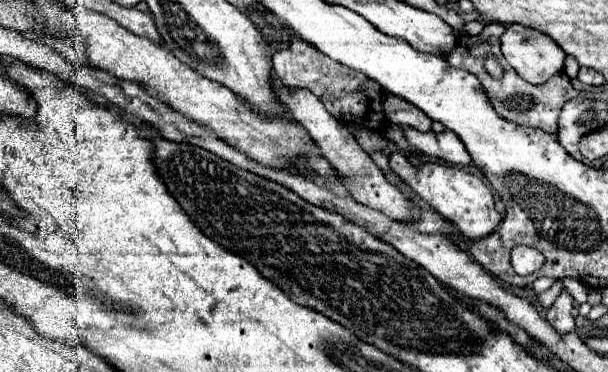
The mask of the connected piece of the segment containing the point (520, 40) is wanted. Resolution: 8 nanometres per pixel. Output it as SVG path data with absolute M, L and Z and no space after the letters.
M510 25L506 27L506 31L500 37L502 41L502 55L506 57L506 61L510 63L510 67L528 83L532 85L540 85L544 81L548 81L556 71L562 69L564 65L564 57L566 53L544 33L536 31L536 29L528 29L524 25Z

